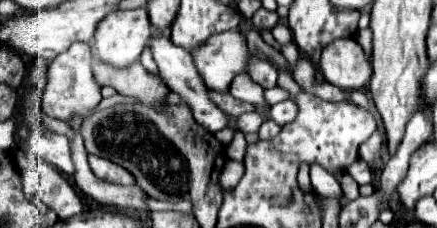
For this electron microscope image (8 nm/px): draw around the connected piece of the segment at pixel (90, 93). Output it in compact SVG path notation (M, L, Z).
M77 41L65 53L57 55L51 61L49 73L47 73L47 87L45 87L45 93L41 95L41 107L45 115L67 121L71 115L87 115L97 107L97 103L101 101L101 93L99 93L101 87L93 77L91 63L93 63L91 49L87 43L81 43L81 41Z

